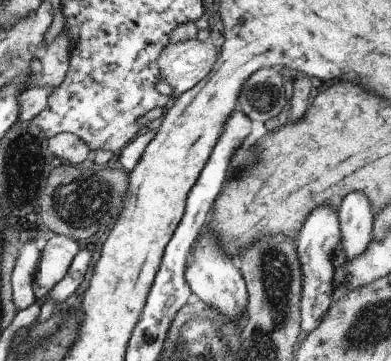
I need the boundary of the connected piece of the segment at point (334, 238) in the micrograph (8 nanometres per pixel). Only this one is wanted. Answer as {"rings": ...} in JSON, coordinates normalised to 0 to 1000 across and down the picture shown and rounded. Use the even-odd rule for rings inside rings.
{"rings":[[[821,565],[821,571],[801,576],[785,593],[775,626],[765,632],[754,665],[760,670],[749,673],[765,723],[765,748],[770,751],[767,911],[790,925],[795,914],[806,914],[816,903],[816,892],[836,870],[847,842],[847,814],[852,812],[847,717],[870,665],[862,590],[852,587],[852,576],[836,571],[836,565]]]}

